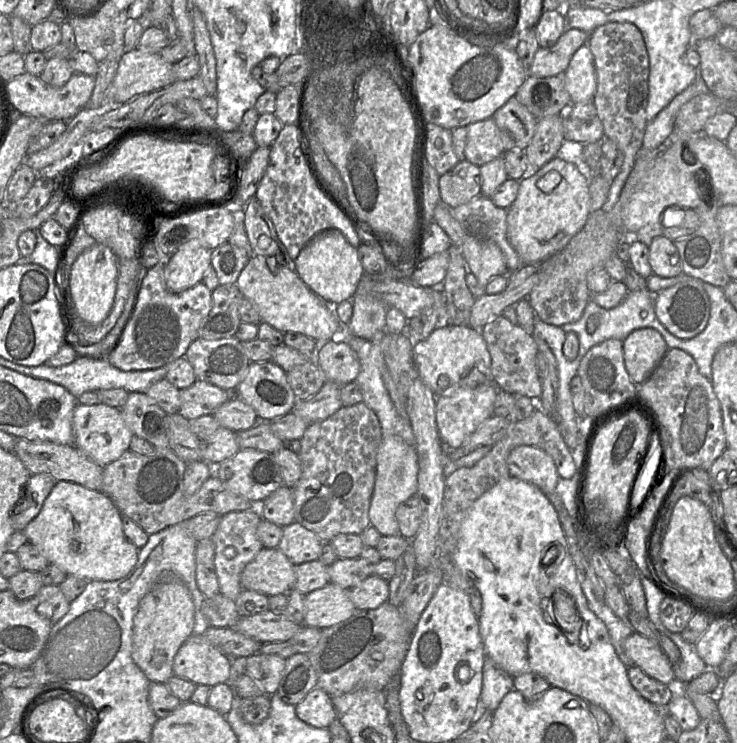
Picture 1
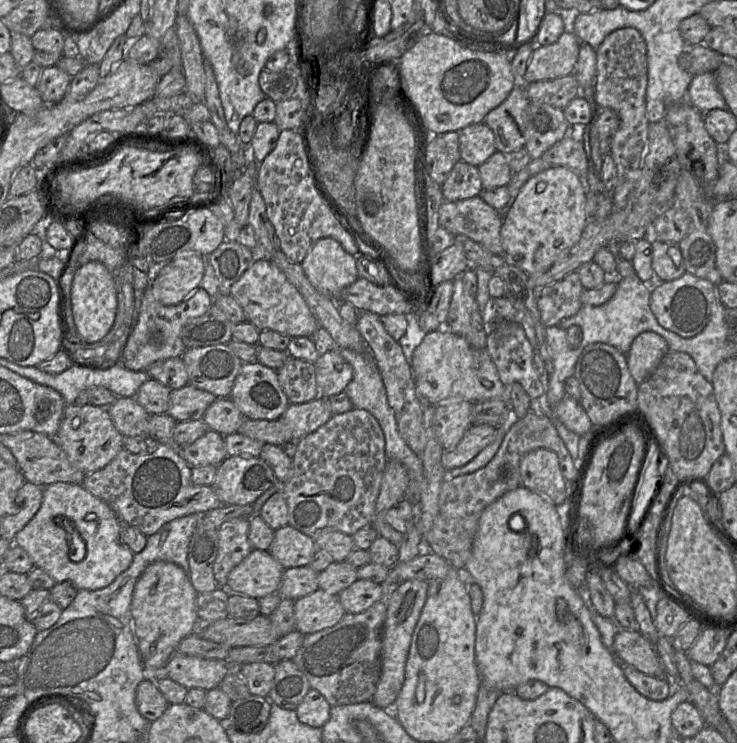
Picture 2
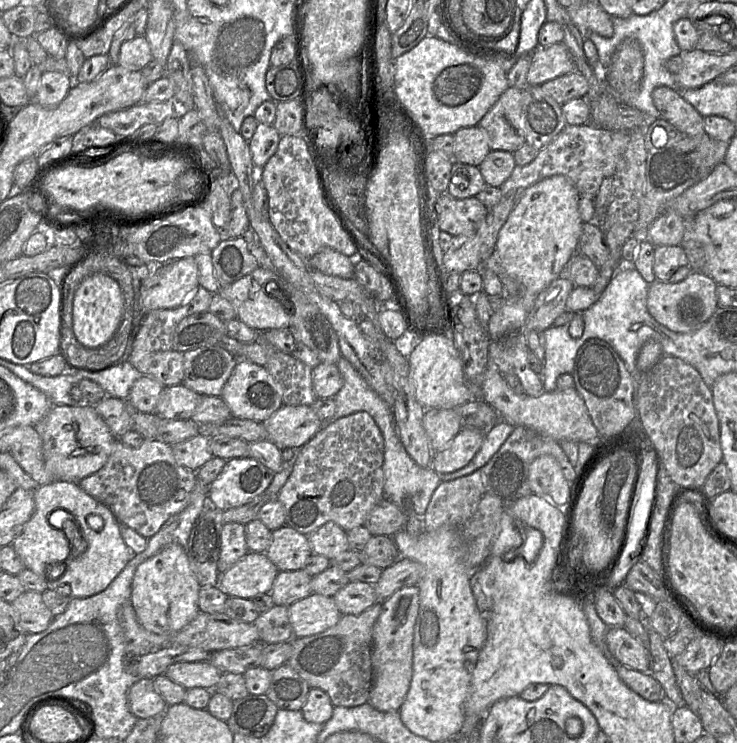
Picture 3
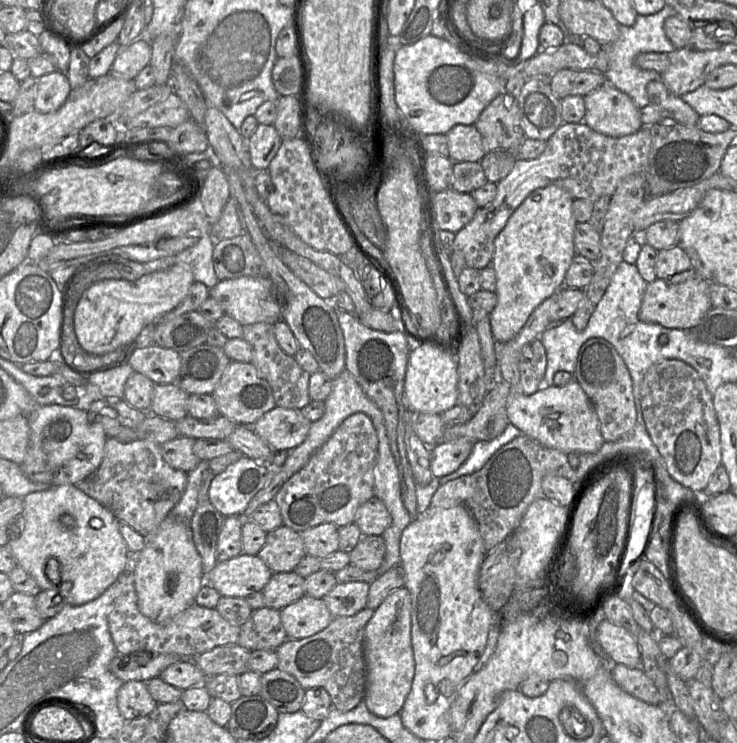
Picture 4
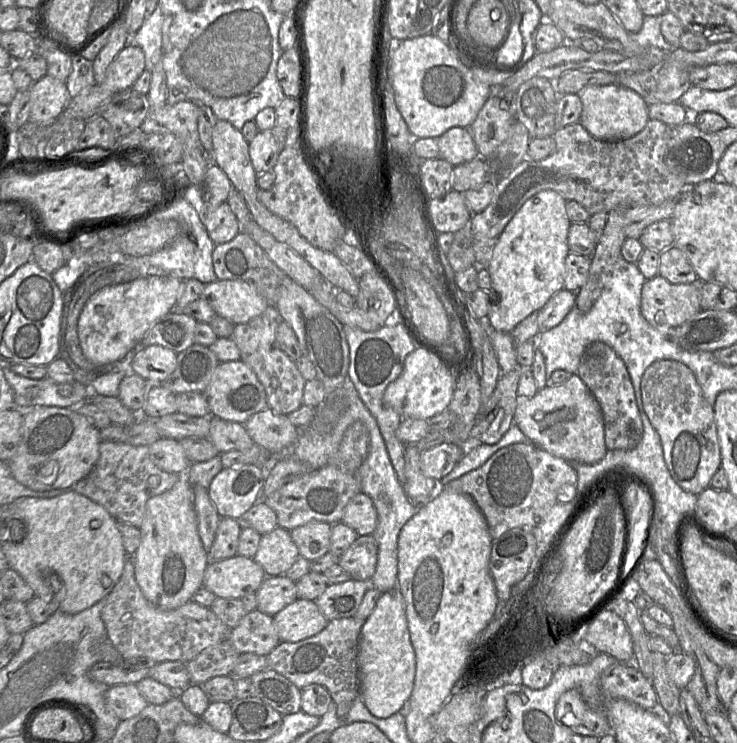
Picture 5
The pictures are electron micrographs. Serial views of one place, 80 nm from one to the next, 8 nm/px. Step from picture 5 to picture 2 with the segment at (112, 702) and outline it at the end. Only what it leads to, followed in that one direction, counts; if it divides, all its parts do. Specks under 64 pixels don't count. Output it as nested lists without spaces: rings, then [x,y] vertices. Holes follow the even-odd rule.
[[[147,676],[139,683],[136,689],[136,706],[143,717],[155,721],[164,714],[169,705],[154,677]]]

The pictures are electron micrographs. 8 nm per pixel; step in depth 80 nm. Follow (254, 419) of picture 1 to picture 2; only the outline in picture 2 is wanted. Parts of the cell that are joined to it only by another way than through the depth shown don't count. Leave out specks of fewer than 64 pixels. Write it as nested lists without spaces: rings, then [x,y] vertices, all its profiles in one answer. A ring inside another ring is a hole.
[[[229,397],[216,398],[202,417],[209,429],[223,436],[236,432],[244,419],[243,414]]]

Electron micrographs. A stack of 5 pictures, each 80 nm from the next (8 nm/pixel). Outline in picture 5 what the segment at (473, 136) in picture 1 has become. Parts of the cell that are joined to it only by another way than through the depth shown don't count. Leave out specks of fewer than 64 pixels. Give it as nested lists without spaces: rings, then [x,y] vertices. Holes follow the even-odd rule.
[[[451,127],[437,137],[439,157],[453,166],[479,156],[469,128]]]

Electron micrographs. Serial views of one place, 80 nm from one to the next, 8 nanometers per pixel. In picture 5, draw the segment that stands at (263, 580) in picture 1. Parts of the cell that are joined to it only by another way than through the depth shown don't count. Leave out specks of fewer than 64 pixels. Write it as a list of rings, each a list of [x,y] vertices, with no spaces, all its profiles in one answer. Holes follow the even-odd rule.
[[[245,556],[211,560],[207,565],[203,586],[218,598],[241,598],[255,593],[267,577],[263,568]]]

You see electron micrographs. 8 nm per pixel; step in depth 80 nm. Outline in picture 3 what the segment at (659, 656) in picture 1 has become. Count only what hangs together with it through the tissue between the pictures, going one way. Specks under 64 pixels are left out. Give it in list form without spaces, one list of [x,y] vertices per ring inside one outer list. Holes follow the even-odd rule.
[[[609,627],[605,642],[609,651],[622,665],[640,672],[650,672],[648,651],[625,627]]]

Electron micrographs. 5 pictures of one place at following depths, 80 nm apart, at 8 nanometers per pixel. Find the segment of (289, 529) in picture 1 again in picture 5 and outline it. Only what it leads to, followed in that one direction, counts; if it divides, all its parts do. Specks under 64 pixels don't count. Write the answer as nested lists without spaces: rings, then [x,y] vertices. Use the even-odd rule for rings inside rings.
[[[277,526],[261,536],[253,559],[270,577],[284,575],[299,556],[298,548],[292,540],[290,532]]]

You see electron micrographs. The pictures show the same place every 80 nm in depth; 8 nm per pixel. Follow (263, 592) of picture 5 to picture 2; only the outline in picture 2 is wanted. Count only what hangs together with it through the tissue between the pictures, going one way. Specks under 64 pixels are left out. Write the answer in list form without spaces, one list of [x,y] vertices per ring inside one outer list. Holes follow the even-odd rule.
[[[309,565],[287,568],[276,593],[281,599],[297,600],[319,589],[318,575]]]

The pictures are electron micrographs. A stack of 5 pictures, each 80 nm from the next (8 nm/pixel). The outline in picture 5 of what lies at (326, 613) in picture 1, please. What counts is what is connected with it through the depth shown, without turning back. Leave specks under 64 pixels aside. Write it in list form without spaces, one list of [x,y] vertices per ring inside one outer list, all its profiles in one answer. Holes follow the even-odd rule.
[[[297,598],[273,617],[280,642],[298,642],[320,633],[329,623],[315,601]]]

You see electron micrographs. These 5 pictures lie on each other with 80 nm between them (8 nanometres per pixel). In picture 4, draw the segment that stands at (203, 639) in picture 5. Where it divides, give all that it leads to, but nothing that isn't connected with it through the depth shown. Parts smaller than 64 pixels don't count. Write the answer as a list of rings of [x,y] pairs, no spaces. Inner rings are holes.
[[[131,562],[117,580],[121,584],[121,592],[116,597],[108,615],[108,624],[118,655],[148,651],[176,654],[182,659],[195,659],[200,654],[217,646],[237,643],[240,628],[224,619],[215,608],[206,608],[194,603],[171,619],[161,623],[156,623],[145,617],[137,605]]]

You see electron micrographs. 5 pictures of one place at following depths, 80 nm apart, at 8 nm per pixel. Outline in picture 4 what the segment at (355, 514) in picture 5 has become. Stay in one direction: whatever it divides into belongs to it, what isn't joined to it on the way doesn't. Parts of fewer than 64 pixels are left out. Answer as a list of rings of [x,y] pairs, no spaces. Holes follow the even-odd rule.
[[[376,496],[358,508],[354,520],[363,535],[381,535],[391,522],[392,517],[389,511]]]

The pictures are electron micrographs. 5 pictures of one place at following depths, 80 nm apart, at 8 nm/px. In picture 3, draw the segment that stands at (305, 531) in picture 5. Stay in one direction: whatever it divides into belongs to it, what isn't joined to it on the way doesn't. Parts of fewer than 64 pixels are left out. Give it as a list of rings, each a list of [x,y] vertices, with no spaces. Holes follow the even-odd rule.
[[[327,522],[308,536],[312,553],[329,560],[350,549],[347,532],[334,522]]]

